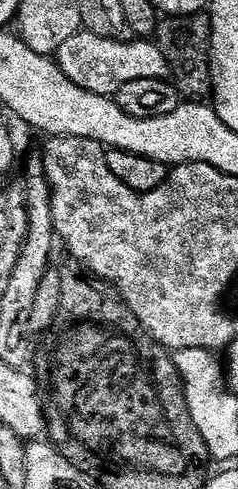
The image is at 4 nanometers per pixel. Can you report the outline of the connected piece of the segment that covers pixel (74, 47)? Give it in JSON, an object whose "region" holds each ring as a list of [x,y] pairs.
{"region":[[[79,32],[73,34],[64,44],[60,44],[56,55],[58,67],[72,80],[72,84],[80,84],[88,92],[117,95],[124,84],[132,80],[169,79],[171,71],[164,52],[154,40],[138,40],[142,42],[117,42],[114,36],[103,36],[97,32]]]}

